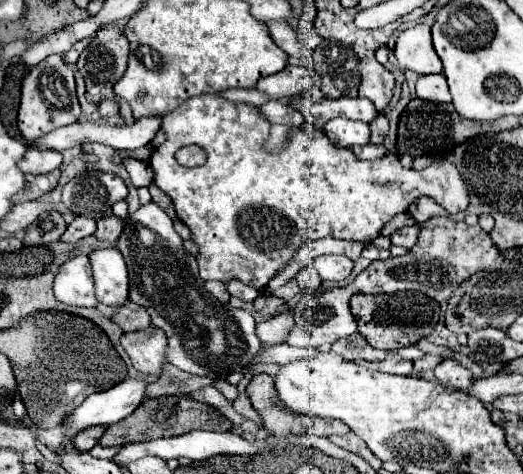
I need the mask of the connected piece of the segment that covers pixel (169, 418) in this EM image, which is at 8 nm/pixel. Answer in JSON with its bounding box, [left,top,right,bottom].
[100,396,228,446]

